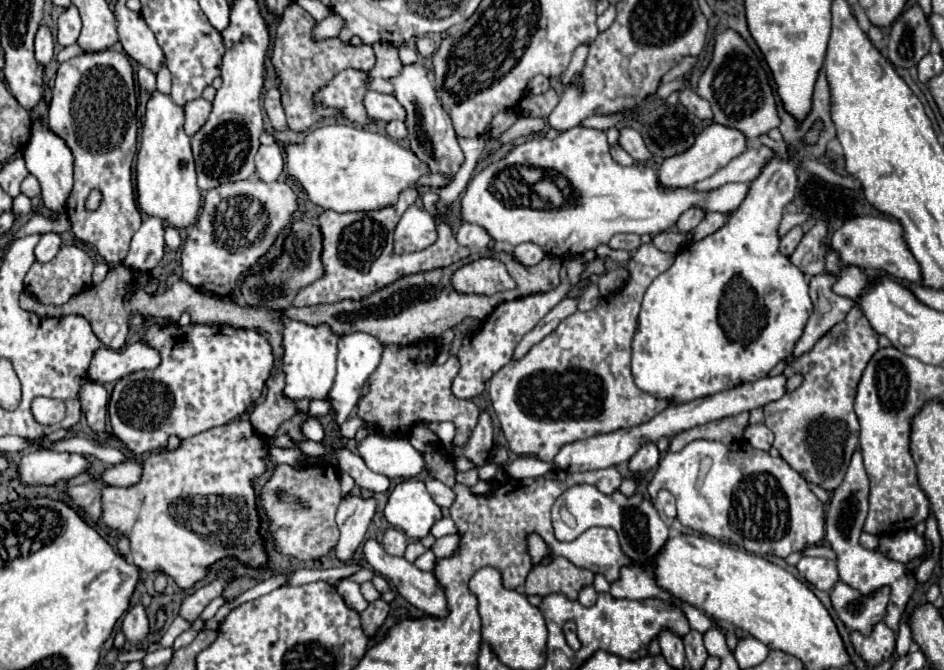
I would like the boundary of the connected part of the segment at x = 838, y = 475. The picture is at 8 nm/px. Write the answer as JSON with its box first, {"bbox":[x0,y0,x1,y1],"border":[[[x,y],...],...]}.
{"bbox":[764,306,878,492],"border":[[[854,306],[810,352],[788,360],[786,370],[800,372],[804,376],[802,386],[764,406],[766,426],[774,432],[774,448],[806,482],[818,484],[828,492],[840,486],[850,458],[858,448],[860,426],[852,404],[862,372],[876,350],[878,334],[868,324],[864,312]]]}

